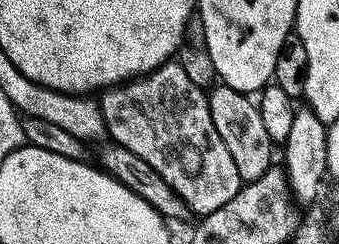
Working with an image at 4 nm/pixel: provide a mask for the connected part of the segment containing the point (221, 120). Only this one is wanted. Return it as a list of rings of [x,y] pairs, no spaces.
[[[222,83],[210,90],[209,100],[217,135],[221,135],[225,147],[229,147],[229,155],[233,155],[233,163],[237,163],[237,175],[241,175],[244,183],[261,179],[276,164],[277,145],[269,139],[258,104],[248,94],[233,91],[233,87]]]

